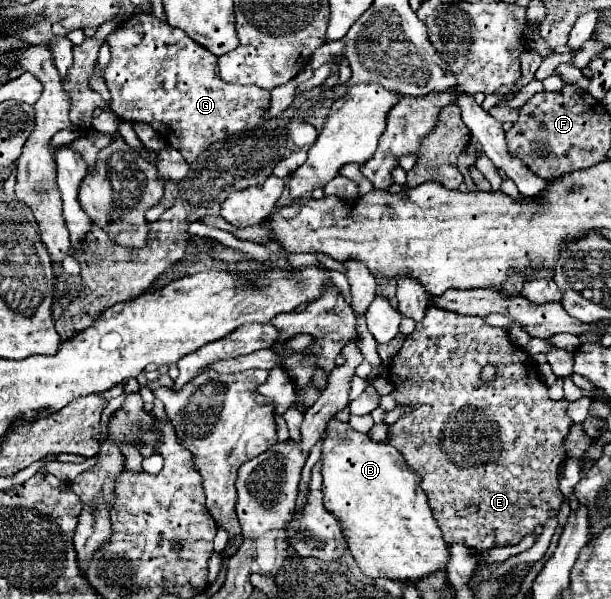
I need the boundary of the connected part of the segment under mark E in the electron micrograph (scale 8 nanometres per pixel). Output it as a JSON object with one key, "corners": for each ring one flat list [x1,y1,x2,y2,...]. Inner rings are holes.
{"corners":[[429,307,425,319,417,323,401,351,393,357,389,377,395,385,397,403,413,405,413,413,403,415,389,427,387,443,399,449,409,467,421,475,421,487,449,545,463,543,475,551,517,545,537,525,547,523,547,519,559,513,559,473,565,461,563,437,573,423,565,413,569,401,549,397,549,387,541,379,537,363,527,351,511,343,505,329,491,327,481,317],[487,363,497,367,497,377,493,383,483,385,479,375],[469,505,475,505,477,511,459,515]]}

